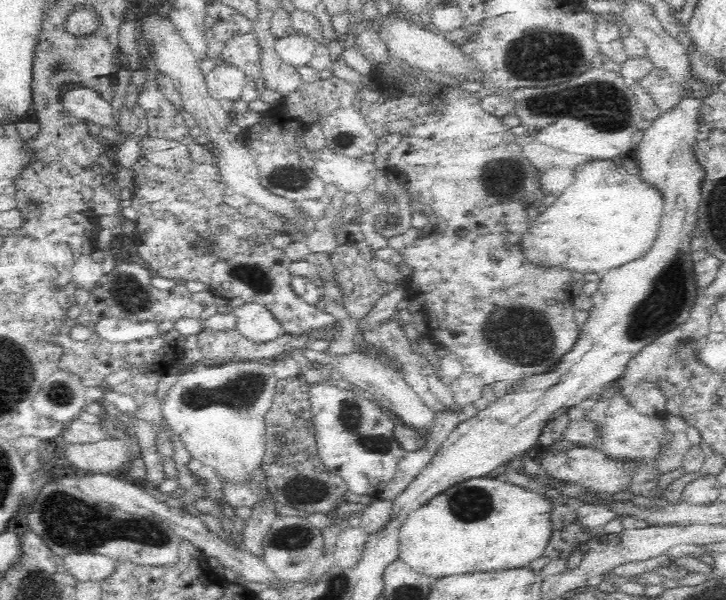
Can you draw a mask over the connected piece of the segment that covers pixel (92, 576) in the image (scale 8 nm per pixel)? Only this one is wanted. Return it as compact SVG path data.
M70 552L61 558L62 566L77 581L98 581L114 570L115 560L94 552Z

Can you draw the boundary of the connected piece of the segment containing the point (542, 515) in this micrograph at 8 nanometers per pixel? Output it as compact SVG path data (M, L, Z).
M494 475L466 480L466 482L461 482L461 484L456 484L456 486L448 488L448 490L444 490L442 494L438 494L436 498L432 498L428 504L409 512L405 516L399 525L397 533L399 538L399 558L404 560L404 562L407 562L414 572L430 577L432 581L438 581L442 578L454 575L484 574L484 572L498 573L504 572L504 570L508 571L537 566L543 561L546 543L550 540L550 509L551 506L549 506L549 502L543 498L543 495L534 494L525 488L508 484Z

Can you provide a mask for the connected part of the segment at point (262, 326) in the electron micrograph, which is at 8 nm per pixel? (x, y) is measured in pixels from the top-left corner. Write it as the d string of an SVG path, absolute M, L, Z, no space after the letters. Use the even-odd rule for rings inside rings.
M234 303L230 311L237 318L236 330L257 344L267 344L284 334L283 328L264 306L255 303Z

